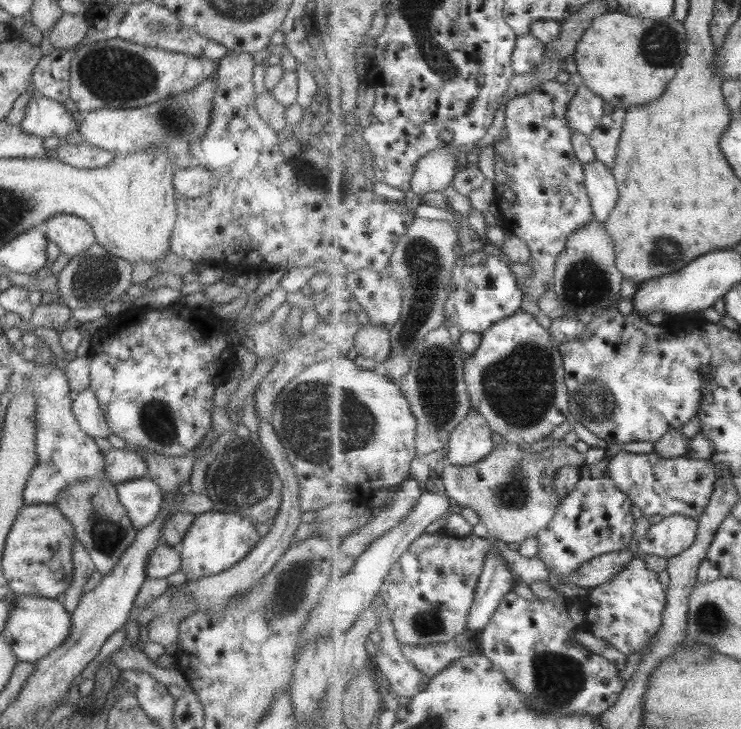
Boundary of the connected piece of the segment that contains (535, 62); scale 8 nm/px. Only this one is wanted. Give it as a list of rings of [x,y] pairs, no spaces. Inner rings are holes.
[[[531,33],[518,35],[513,54],[515,74],[525,74],[531,69],[542,65],[546,44],[535,38]]]

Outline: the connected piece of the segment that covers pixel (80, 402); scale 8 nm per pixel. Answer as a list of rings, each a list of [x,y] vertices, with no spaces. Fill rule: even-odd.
[[[90,389],[73,395],[71,412],[79,428],[90,437],[107,438],[110,434],[103,412]]]

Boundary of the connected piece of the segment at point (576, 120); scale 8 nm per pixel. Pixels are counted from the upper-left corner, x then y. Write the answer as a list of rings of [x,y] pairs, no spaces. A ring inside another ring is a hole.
[[[583,83],[570,102],[567,114],[573,132],[590,136],[606,116],[606,107],[606,100]]]

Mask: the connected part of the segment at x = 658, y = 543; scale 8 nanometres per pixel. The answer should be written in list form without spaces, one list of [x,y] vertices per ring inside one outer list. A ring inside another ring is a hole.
[[[684,514],[664,517],[648,528],[637,544],[638,550],[665,559],[673,558],[696,543],[698,530],[699,523],[695,517]]]

